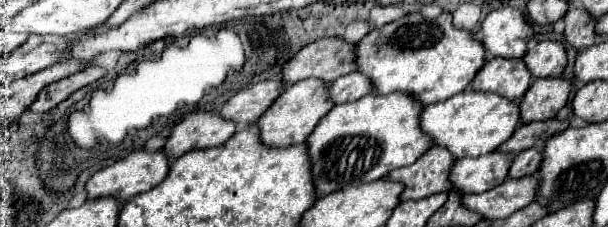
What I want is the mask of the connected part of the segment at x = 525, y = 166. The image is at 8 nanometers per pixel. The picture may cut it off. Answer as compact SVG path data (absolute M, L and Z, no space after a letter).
M531 147L531 149L525 149L523 153L519 153L513 163L511 163L511 169L509 169L509 179L521 179L521 177L527 177L527 175L533 175L537 171L541 163L541 149L539 147Z

